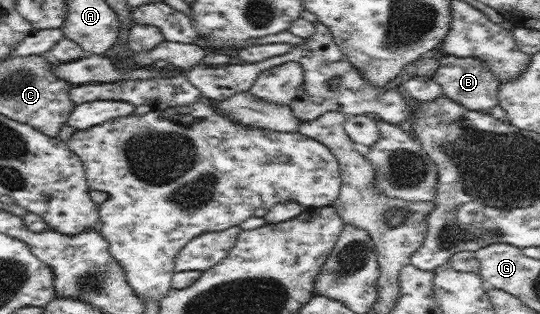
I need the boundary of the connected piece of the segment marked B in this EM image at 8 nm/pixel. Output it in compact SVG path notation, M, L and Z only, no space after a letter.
M446 55L440 58L439 66L432 78L442 87L444 95L470 110L490 110L490 108L499 105L500 82L479 58Z

